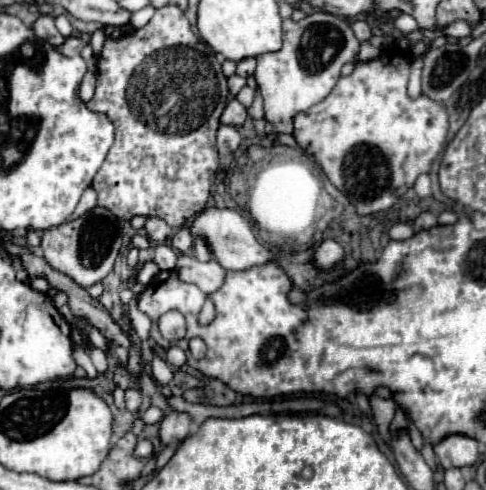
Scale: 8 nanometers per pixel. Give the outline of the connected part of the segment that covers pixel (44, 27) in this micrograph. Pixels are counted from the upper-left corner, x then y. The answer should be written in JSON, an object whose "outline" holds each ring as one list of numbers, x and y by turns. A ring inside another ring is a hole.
{"outline":[[40,16,40,18,36,20,36,24,34,24,34,32,36,32,38,38,50,42,52,46,62,46,64,40,66,40,66,38,56,30,54,18,50,18,50,16]]}

